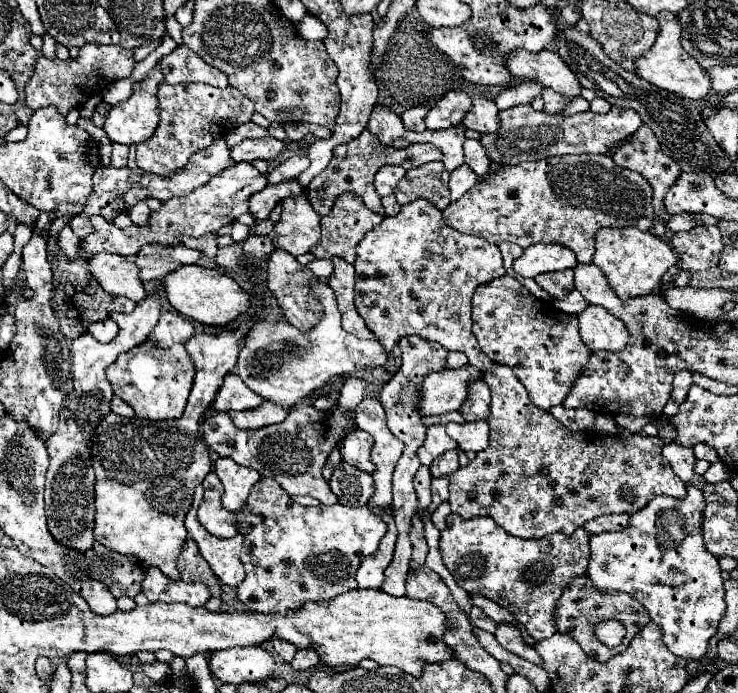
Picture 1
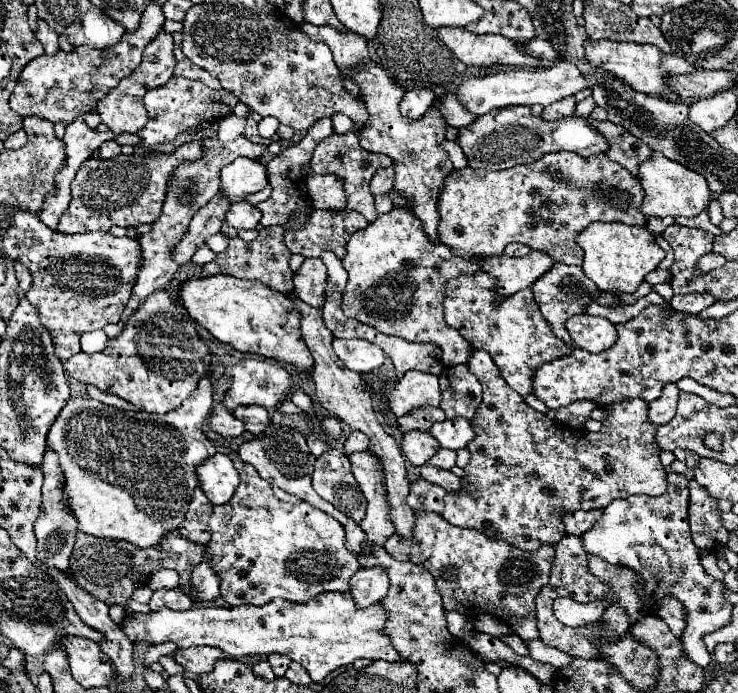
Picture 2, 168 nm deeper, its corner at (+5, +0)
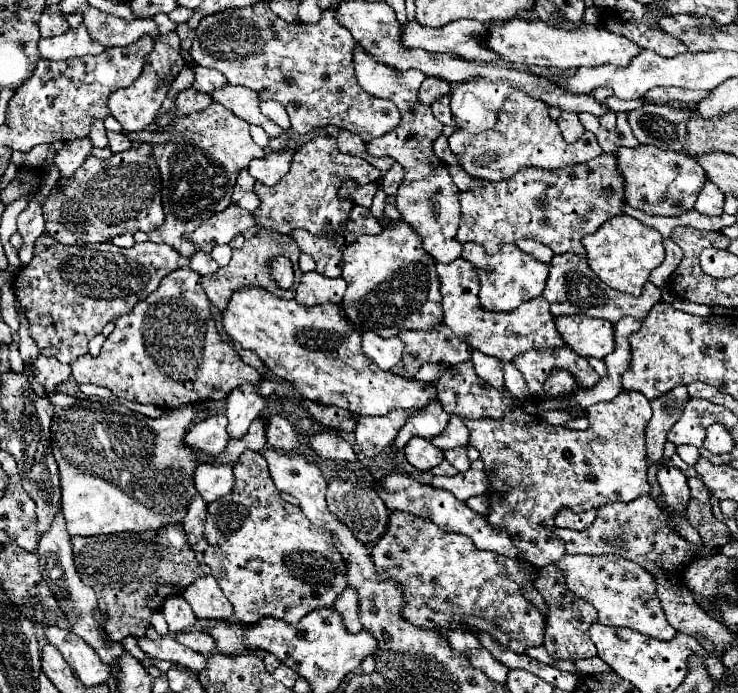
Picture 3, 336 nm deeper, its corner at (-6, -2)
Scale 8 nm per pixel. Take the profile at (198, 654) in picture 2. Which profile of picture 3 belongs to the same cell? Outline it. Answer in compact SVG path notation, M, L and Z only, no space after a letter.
M136 637L136 643L146 655L152 655L152 657L158 657L158 659L164 659L170 663L180 663L180 665L184 665L188 669L196 669L196 671L206 667L204 655L180 645L172 637L160 637L156 641L152 641L148 637Z

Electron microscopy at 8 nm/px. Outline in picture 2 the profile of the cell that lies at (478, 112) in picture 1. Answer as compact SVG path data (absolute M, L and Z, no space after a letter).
M445 95L441 99L441 115L445 117L447 125L451 127L467 127L469 123L473 123L477 119L477 115L469 115L469 111L465 111L465 107L461 107L461 103L457 103L455 95Z

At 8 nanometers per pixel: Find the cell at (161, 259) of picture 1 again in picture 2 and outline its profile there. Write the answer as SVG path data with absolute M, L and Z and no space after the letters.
M215 195L205 207L201 207L197 211L197 215L191 219L185 237L173 245L173 261L177 265L185 265L191 261L191 257L195 255L195 251L205 243L205 239L209 239L209 235L219 233L221 225L225 221L225 215L229 211L231 203L225 201L221 195Z

